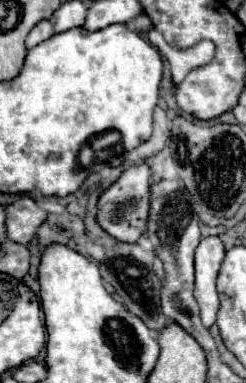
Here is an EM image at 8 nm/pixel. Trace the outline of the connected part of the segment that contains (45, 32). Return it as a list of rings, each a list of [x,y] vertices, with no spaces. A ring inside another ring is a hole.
[[[42,20],[42,22],[36,24],[36,26],[32,28],[32,32],[28,34],[26,46],[28,46],[28,48],[34,48],[34,46],[38,46],[40,42],[48,40],[50,36],[54,36],[54,26],[52,26],[50,20]]]

